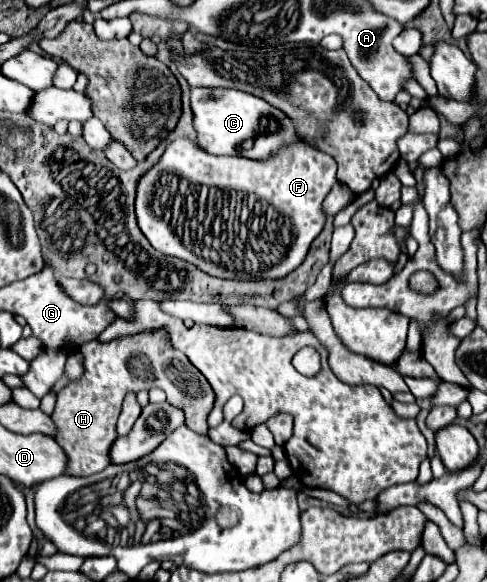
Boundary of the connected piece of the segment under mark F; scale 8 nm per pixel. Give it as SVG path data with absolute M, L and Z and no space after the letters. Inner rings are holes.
M177 138L177 140L173 140L169 146L167 146L167 150L165 150L165 154L161 156L161 160L139 180L139 188L137 188L137 200L135 200L135 212L137 212L137 222L139 222L139 228L141 228L141 232L147 236L147 240L151 242L151 246L155 248L155 250L159 250L161 254L167 254L167 256L175 256L175 258L183 258L185 262L191 262L191 264L195 264L195 266L199 266L203 272L207 272L209 276L215 276L215 278L225 278L225 280L279 280L283 274L287 274L287 272L291 272L291 270L295 270L305 258L307 258L307 252L309 252L309 246L311 246L311 242L315 240L315 236L319 236L319 232L323 230L323 226L325 226L325 220L327 220L327 214L325 214L325 210L323 210L323 200L327 198L327 194L331 192L331 188L337 184L337 178L335 178L335 172L337 172L337 164L335 164L335 160L333 160L333 156L327 156L325 152L319 152L319 150L315 150L315 148L309 148L309 146L305 146L305 144L293 144L291 148L283 148L283 150L279 150L275 156L271 156L267 162L255 162L255 160L247 160L247 158L239 158L239 156L229 156L229 158L219 158L219 156L213 156L213 154L207 154L205 150L201 150L195 142L191 142L191 140L187 140L187 138ZM163 172L177 172L175 176L187 176L187 180L191 180L191 182L187 182L187 180L177 180L177 182L167 182L167 180L163 180L161 182L161 186L157 186L157 192L155 192L155 184L159 184L159 176L163 176ZM173 206L183 206L183 210L181 210L181 214L173 214ZM223 246L225 246L225 266L223 264L215 264L217 260L221 260L221 252L223 252Z

